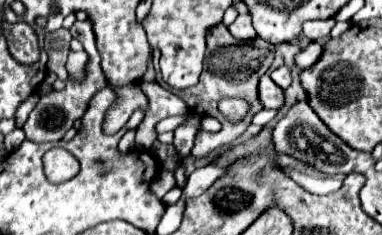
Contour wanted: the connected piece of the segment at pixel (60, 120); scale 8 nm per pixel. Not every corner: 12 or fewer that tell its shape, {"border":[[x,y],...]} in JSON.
{"border":[[92,21],[70,27],[88,53],[84,83],[48,91],[32,109],[28,141],[60,141],[106,87]]}

